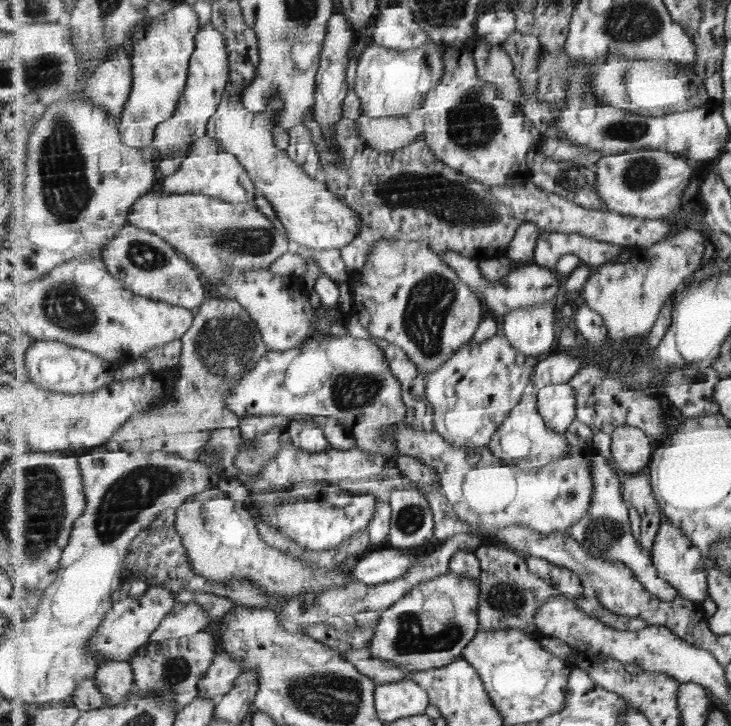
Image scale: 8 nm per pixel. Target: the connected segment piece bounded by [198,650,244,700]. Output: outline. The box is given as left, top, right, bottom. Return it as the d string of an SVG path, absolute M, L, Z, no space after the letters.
M219 650L207 674L199 682L198 696L219 700L221 696L233 690L235 681L243 672L243 664L236 662L236 658L229 652Z

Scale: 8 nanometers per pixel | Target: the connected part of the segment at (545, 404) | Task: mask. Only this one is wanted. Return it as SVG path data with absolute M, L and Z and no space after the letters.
M555 384L537 391L537 407L545 424L559 433L567 434L571 423L577 419L577 392L569 384Z

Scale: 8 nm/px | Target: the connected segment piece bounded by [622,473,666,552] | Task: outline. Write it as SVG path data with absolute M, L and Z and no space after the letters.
M644 473L625 475L622 494L624 499L638 511L641 518L641 544L645 551L651 552L657 533L666 519L654 495L649 477Z

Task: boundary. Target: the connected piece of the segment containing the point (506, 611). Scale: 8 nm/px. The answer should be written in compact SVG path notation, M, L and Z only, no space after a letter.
M486 543L479 548L477 554L482 564L482 573L479 578L482 588L480 597L481 630L491 633L518 629L529 635L536 635L537 640L543 642L546 636L539 633L539 626L535 622L537 608L546 604L552 597L559 597L562 593L557 587L551 586L551 581L547 578L531 572L528 556L511 547L497 548Z

